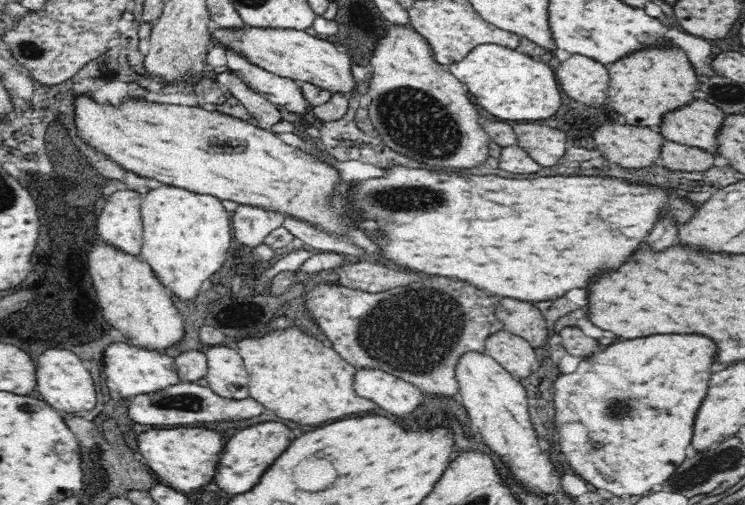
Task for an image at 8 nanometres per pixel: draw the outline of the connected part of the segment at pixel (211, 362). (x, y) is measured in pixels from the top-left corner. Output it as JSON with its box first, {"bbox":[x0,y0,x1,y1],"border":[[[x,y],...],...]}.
{"bbox":[207,346,250,400],"border":[[[208,346],[207,375],[209,387],[218,396],[240,400],[250,397],[248,373],[240,353],[228,346]]]}

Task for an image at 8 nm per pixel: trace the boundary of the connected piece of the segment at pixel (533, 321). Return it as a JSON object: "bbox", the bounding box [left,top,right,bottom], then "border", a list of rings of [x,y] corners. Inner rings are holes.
{"bbox":[494,298,551,348],"border":[[[502,298],[494,307],[504,330],[524,338],[534,348],[547,346],[551,333],[536,305],[524,300]]]}

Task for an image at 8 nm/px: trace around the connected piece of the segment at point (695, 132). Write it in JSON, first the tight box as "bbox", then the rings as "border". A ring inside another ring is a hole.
{"bbox":[657,99,727,156],"border":[[[692,99],[687,105],[671,110],[662,117],[657,131],[670,141],[704,149],[717,156],[718,129],[727,114],[704,99]]]}

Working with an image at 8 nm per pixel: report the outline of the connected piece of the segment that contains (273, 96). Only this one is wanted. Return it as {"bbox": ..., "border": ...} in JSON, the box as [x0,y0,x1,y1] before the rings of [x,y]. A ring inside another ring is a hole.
{"bbox":[224,48,306,116],"border":[[[224,48],[224,51],[227,70],[238,76],[248,88],[266,97],[277,107],[295,112],[298,116],[306,112],[302,89],[296,85],[295,80],[268,72],[229,48]]]}

